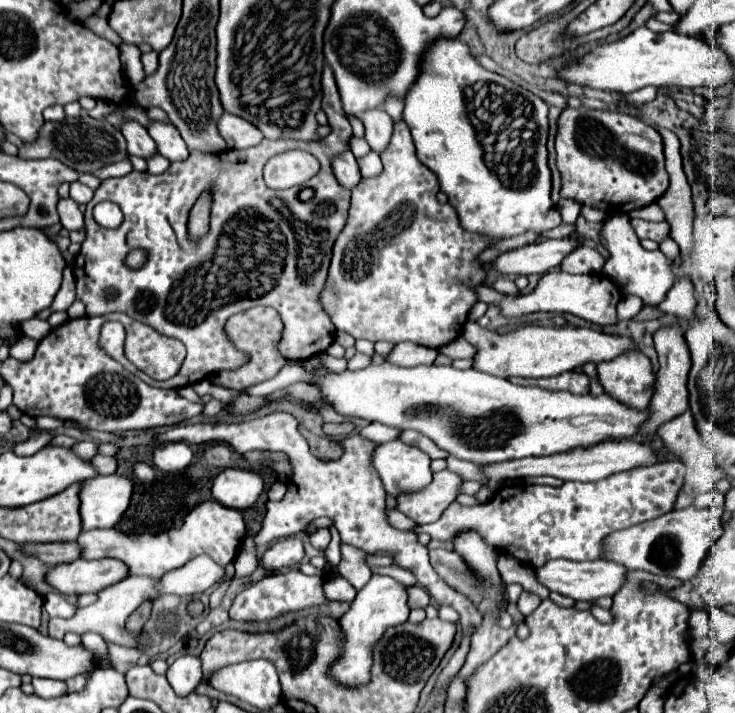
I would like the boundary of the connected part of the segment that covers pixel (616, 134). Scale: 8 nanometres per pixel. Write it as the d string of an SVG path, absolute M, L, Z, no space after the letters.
M565 108L557 122L557 168L563 178L561 196L577 200L579 204L595 206L611 214L629 214L635 208L643 208L655 202L669 184L663 158L663 140L659 132L645 124L641 118L617 110L591 110L591 108Z

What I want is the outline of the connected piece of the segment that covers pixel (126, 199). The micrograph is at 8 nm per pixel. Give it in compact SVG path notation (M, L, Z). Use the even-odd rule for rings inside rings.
M325 64L323 74L321 74L321 92L323 100L321 106L327 112L331 132L327 138L319 142L301 142L301 140L263 140L259 146L245 148L245 150L225 150L217 155L201 154L201 152L191 152L188 159L181 162L172 162L166 172L153 176L147 171L138 172L133 170L121 178L111 178L103 180L101 186L95 190L93 200L87 204L85 210L85 228L87 228L87 238L81 244L81 252L75 258L73 272L75 272L75 282L77 282L77 300L81 300L87 308L87 316L99 316L105 312L125 312L129 318L143 322L151 328L155 328L163 336L171 336L183 342L187 348L185 362L177 376L157 382L149 378L147 374L139 372L135 366L131 372L139 376L143 382L149 386L159 386L159 388L181 388L193 382L199 382L213 372L219 370L233 370L242 366L249 356L236 350L236 348L225 338L223 334L223 324L231 314L243 312L251 306L263 304L271 306L279 312L283 320L283 340L279 340L279 350L283 356L291 360L307 360L311 356L317 356L329 348L333 342L333 324L325 310L319 304L319 292L323 290L325 278L327 278L327 268L331 260L331 246L345 226L347 220L347 210L349 210L349 198L351 192L341 188L333 168L331 160L351 148L351 126L349 120L343 114L339 92L335 86L335 78L331 68ZM301 148L305 152L311 152L319 162L321 170L317 176L313 176L307 184L303 186L293 186L289 190L271 190L263 184L263 166L265 162L283 150L293 150ZM203 188L211 188L213 192L213 206L211 206L211 230L209 234L199 242L191 242L187 238L187 214L193 206L193 202L203 192ZM101 200L111 200L115 202L121 212L123 212L123 222L119 228L109 230L101 228L95 218L93 218L93 208ZM301 238L303 238L303 274L299 266L301 258ZM131 250L145 250L147 260L141 268L129 268L125 264L127 254ZM231 262L249 262L247 274L235 274L233 268L229 266ZM109 292L115 292L113 298L109 298Z

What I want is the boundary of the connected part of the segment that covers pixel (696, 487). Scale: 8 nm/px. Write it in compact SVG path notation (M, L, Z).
M689 410L663 424L657 430L657 436L661 438L665 450L685 464L683 490L699 494L713 488L715 460L701 440Z

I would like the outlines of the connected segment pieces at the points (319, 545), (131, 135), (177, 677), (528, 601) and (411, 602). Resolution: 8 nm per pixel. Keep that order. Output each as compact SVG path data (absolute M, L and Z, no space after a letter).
M319 528L319 530L315 530L313 534L309 534L309 542L311 542L311 546L317 548L317 550L325 550L327 544L329 544L329 540L331 540L329 528Z
M123 120L121 124L121 132L127 140L127 150L133 156L141 156L147 158L151 154L155 154L155 142L151 140L151 136L147 134L147 128L141 126L137 120Z
M193 654L177 658L167 670L167 680L179 696L191 694L195 690L195 686L201 682L201 678L203 678L201 660L199 660L199 656L193 656Z
M523 590L521 596L519 596L519 600L517 600L517 608L519 608L519 612L521 612L523 616L529 616L539 604L541 604L541 598L539 598L537 594L527 592L527 590Z
M407 586L407 606L409 608L423 608L429 604L429 594L423 586Z

